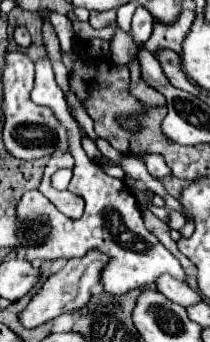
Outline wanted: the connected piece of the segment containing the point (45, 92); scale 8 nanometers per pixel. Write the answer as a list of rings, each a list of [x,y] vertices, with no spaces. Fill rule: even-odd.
[[[39,59],[35,63],[35,87],[31,91],[31,99],[37,105],[47,105],[49,109],[53,109],[55,117],[59,117],[59,123],[67,129],[67,133],[71,133],[71,153],[75,157],[75,167],[73,167],[73,179],[69,183],[69,191],[85,199],[85,213],[81,219],[69,219],[61,215],[61,211],[57,211],[57,207],[53,207],[53,203],[39,189],[27,191],[17,203],[17,217],[19,217],[17,241],[19,241],[19,249],[23,249],[27,255],[27,261],[83,257],[83,253],[87,253],[89,249],[99,249],[111,259],[101,273],[103,289],[111,295],[123,295],[131,289],[149,287],[157,281],[159,275],[165,273],[185,281],[187,275],[181,263],[145,227],[133,191],[125,185],[125,181],[109,177],[99,163],[91,161],[85,155],[81,147],[83,141],[81,125],[71,117],[67,109],[65,95],[55,81],[49,59]]]

